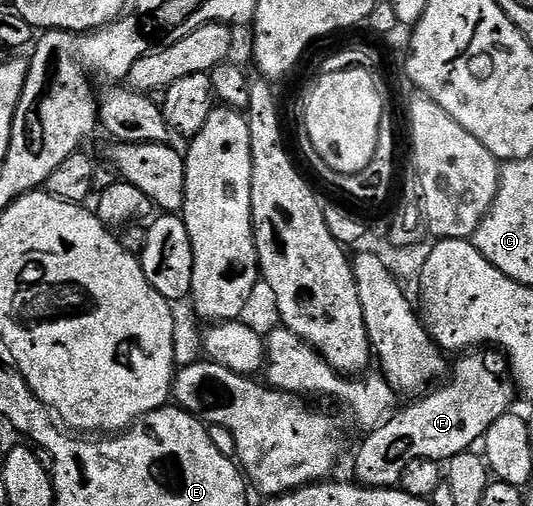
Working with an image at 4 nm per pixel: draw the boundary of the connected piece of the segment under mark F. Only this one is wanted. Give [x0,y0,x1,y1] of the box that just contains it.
[353,350,515,488]

